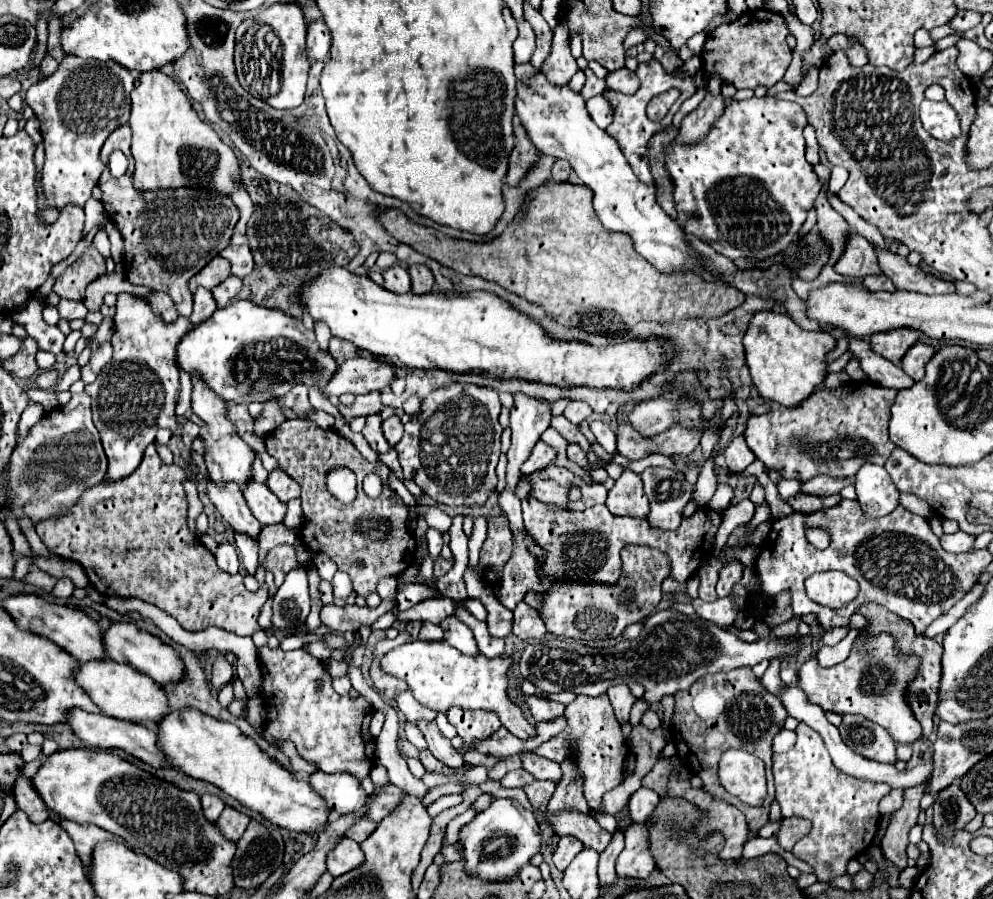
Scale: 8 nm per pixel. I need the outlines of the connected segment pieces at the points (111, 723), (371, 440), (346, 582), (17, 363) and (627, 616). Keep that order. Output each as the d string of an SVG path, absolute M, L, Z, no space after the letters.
M72 708L66 714L66 724L68 728L88 746L92 748L122 748L128 754L140 758L142 762L148 762L152 766L168 766L168 762L164 760L164 754L160 754L160 750L156 748L156 732L150 730L144 724L134 724L134 722L124 722L124 720L116 720L112 716L106 714L90 714L86 710L80 708Z
M364 428L362 430L362 434L366 436L366 440L368 440L368 444L374 448L374 450L378 450L378 452L388 452L390 450L390 444L388 444L388 440L384 438L384 434L382 434L382 428Z
M340 570L332 578L332 586L334 586L334 600L336 602L344 602L350 594L354 594L354 588L352 588L352 582L350 582L348 574L344 574Z
M32 338L24 340L24 344L26 344L24 350L20 350L10 360L4 360L4 368L10 374L14 374L16 378L20 378L20 380L28 380L28 378L32 378L38 372L38 364L34 360L36 350L38 350L38 344Z
M524 532L524 542L528 542L528 550L532 550L536 558L536 570L540 572L540 586L544 586L542 594L526 594L524 602L538 610L540 618L546 624L546 630L556 636L578 638L578 640L604 640L618 638L626 626L634 622L642 622L646 616L656 610L662 600L660 584L668 576L668 558L646 546L632 546L632 550L622 550L622 576L614 586L602 586L596 582L548 582L544 578L544 552L540 546L528 538Z

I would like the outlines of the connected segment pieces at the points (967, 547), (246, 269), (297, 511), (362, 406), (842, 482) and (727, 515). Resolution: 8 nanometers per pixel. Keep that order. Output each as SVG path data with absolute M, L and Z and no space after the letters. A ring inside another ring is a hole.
M962 530L954 532L954 534L944 534L940 538L940 544L946 552L954 552L954 554L960 554L960 552L970 552L974 548L974 540L976 536L972 534L964 534Z
M248 244L242 246L228 246L224 248L220 254L224 254L226 260L230 260L232 264L232 274L238 278L244 278L252 272L254 268L254 260L252 260L252 252L248 248Z
M292 500L288 502L288 512L284 516L284 526L286 528L300 528L304 516L302 516L302 508L300 508L300 500Z
M376 390L376 394L360 394L356 396L356 402L352 406L338 406L338 410L342 412L342 416L350 422L354 416L362 416L362 414L378 414L382 408L380 402L382 392Z
M816 476L802 484L804 494L816 494L816 496L830 496L838 494L844 486L852 484L852 478L832 478L832 476Z
M750 499L740 501L737 505L732 505L724 511L722 522L718 528L715 536L715 543L711 550L712 557L719 555L732 531L740 524L750 522L754 513L755 505Z

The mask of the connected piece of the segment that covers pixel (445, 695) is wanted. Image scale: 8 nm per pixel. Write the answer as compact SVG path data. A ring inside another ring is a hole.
M414 640L390 650L380 660L380 666L386 674L404 680L416 702L428 706L434 712L446 712L450 706L464 706L468 710L474 708L494 710L504 728L508 728L520 740L530 740L536 736L536 728L526 722L522 710L516 704L512 704L506 696L506 670L510 662L512 660L506 656L498 656L492 660L486 658L484 654L466 656L444 640L442 642Z

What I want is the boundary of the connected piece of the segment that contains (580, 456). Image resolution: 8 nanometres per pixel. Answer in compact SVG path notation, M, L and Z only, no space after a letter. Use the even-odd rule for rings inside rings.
M568 444L568 458L570 458L572 462L576 462L578 466L582 466L582 468L590 470L590 468L588 468L588 458L586 458L586 452L584 452L578 444Z

